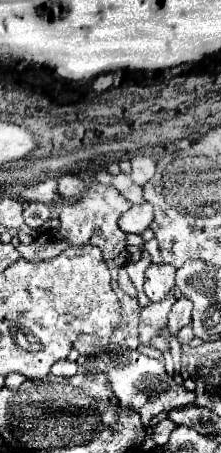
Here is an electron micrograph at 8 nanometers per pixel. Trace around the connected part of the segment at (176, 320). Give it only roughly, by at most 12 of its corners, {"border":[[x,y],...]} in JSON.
{"border":[[180,297],[168,315],[168,329],[176,335],[192,323],[192,301]]}

